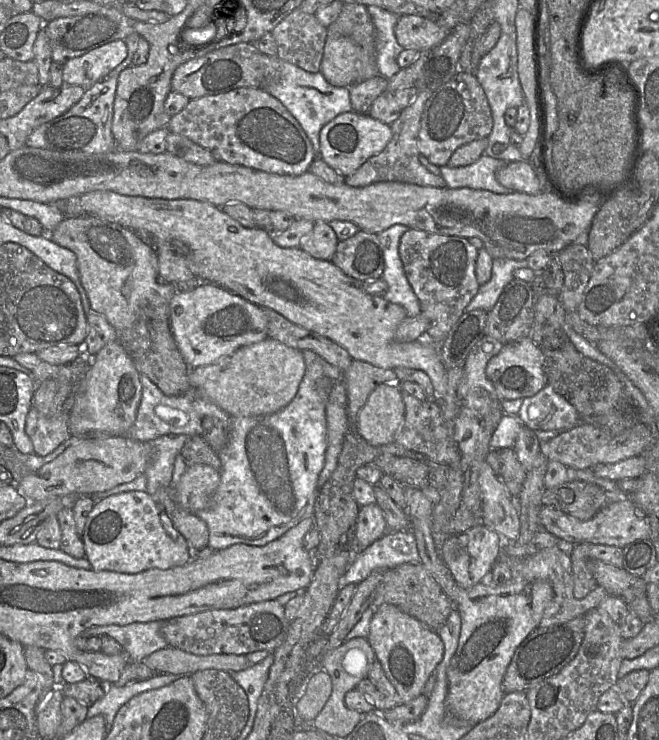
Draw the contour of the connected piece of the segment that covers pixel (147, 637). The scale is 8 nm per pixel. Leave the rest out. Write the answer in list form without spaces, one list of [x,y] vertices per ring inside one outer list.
[[[162,622],[131,623],[125,626],[107,625],[86,629],[81,635],[108,635],[114,638],[132,662],[142,662],[155,651],[166,648],[167,641],[161,632]]]

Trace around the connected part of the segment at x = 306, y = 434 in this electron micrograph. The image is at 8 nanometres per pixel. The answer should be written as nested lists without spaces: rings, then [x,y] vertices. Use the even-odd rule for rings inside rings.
[[[311,350],[302,351],[305,374],[293,400],[281,410],[262,416],[229,415],[229,440],[218,453],[222,468],[218,487],[209,499],[208,505],[195,514],[207,525],[208,546],[215,551],[234,544],[264,546],[279,539],[301,520],[314,515],[314,505],[319,488],[317,481],[325,464],[328,448],[328,425],[326,403],[334,380],[329,380],[323,370],[321,358]]]

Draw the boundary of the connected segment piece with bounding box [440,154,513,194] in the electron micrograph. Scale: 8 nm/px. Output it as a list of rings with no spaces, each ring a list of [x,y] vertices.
[[[482,155],[475,163],[462,167],[440,167],[440,176],[445,180],[447,188],[471,188],[487,190],[496,194],[509,194],[513,191],[502,186],[496,179],[496,172],[507,163]]]

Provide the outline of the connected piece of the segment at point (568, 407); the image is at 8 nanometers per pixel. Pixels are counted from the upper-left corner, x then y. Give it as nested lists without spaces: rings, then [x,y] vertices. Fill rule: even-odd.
[[[548,384],[535,395],[524,398],[517,415],[532,431],[566,431],[581,422],[575,407]]]

